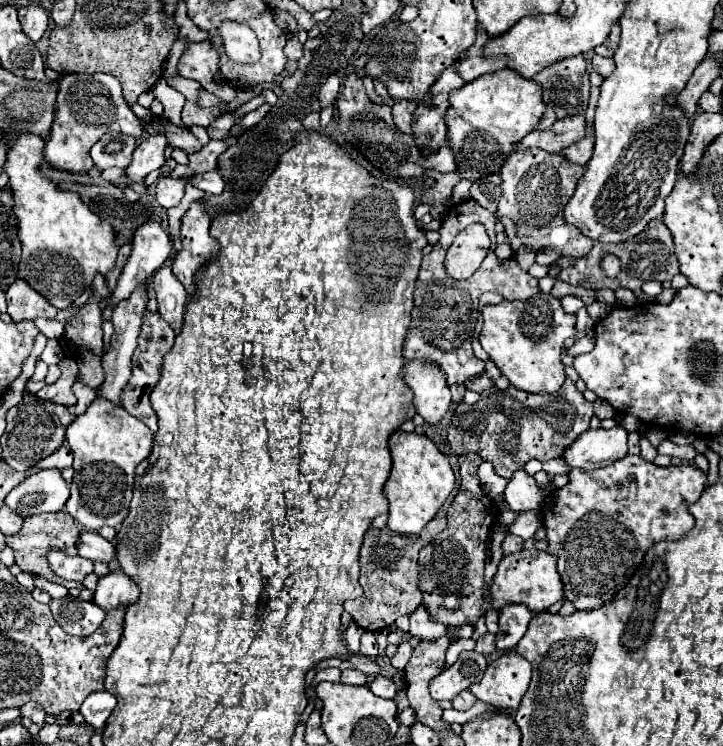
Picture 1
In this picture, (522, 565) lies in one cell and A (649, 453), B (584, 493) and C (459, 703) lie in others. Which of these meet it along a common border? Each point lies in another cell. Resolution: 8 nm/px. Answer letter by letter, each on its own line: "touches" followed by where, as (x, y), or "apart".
A: apart
B: touches (557, 571)
C: apart

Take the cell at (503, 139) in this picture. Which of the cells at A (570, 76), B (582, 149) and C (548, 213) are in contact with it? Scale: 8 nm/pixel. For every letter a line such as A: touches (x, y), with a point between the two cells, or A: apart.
A: touches (542, 91)
B: apart
C: touches (505, 160)

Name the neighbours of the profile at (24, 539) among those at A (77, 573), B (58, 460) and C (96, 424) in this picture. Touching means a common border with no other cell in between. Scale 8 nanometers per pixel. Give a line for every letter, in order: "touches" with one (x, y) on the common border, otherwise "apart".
A: touches (59, 575)
B: apart
C: touches (73, 519)

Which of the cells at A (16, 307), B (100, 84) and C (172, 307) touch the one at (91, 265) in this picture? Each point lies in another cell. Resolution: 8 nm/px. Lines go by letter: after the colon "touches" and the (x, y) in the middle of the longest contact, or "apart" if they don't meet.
A: touches (39, 293)
B: touches (43, 151)
C: apart

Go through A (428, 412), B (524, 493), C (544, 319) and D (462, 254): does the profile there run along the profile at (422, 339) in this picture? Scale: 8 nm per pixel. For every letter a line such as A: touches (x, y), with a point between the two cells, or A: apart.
A: touches (433, 364)
B: apart
C: touches (521, 299)
D: touches (444, 258)

